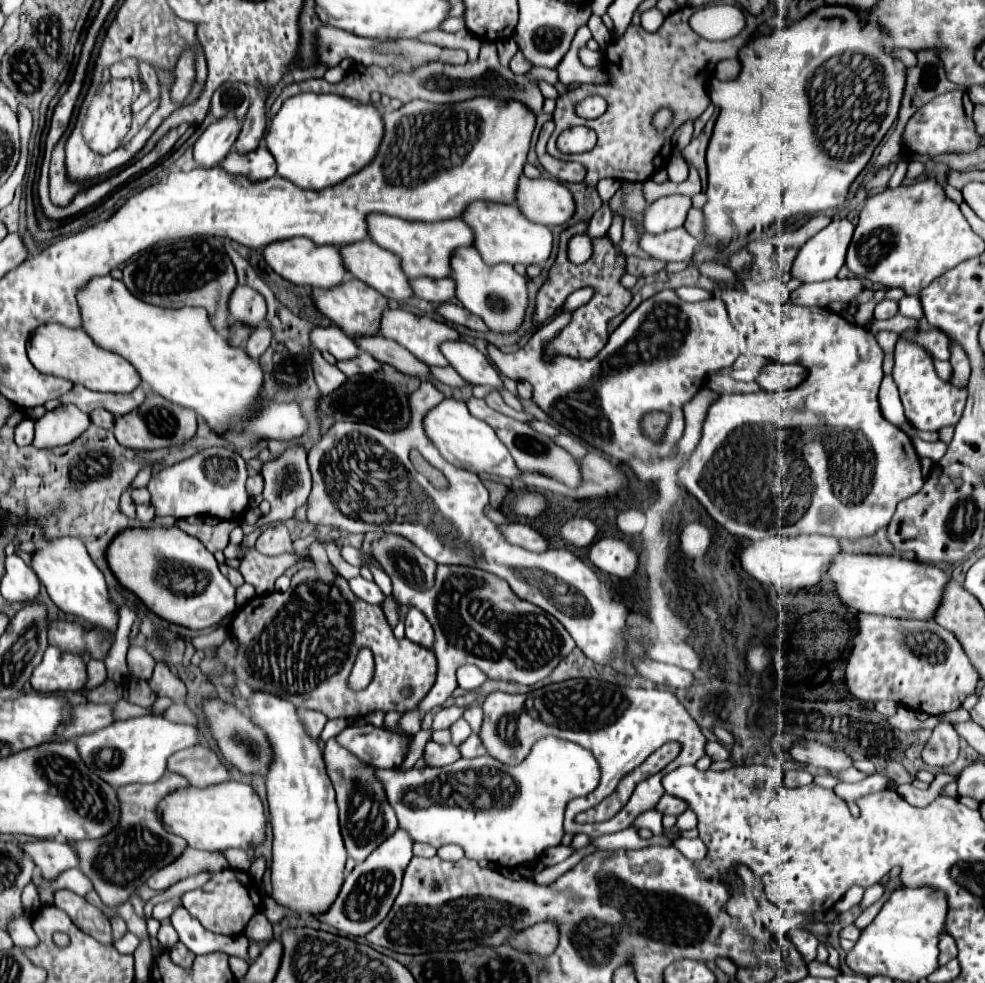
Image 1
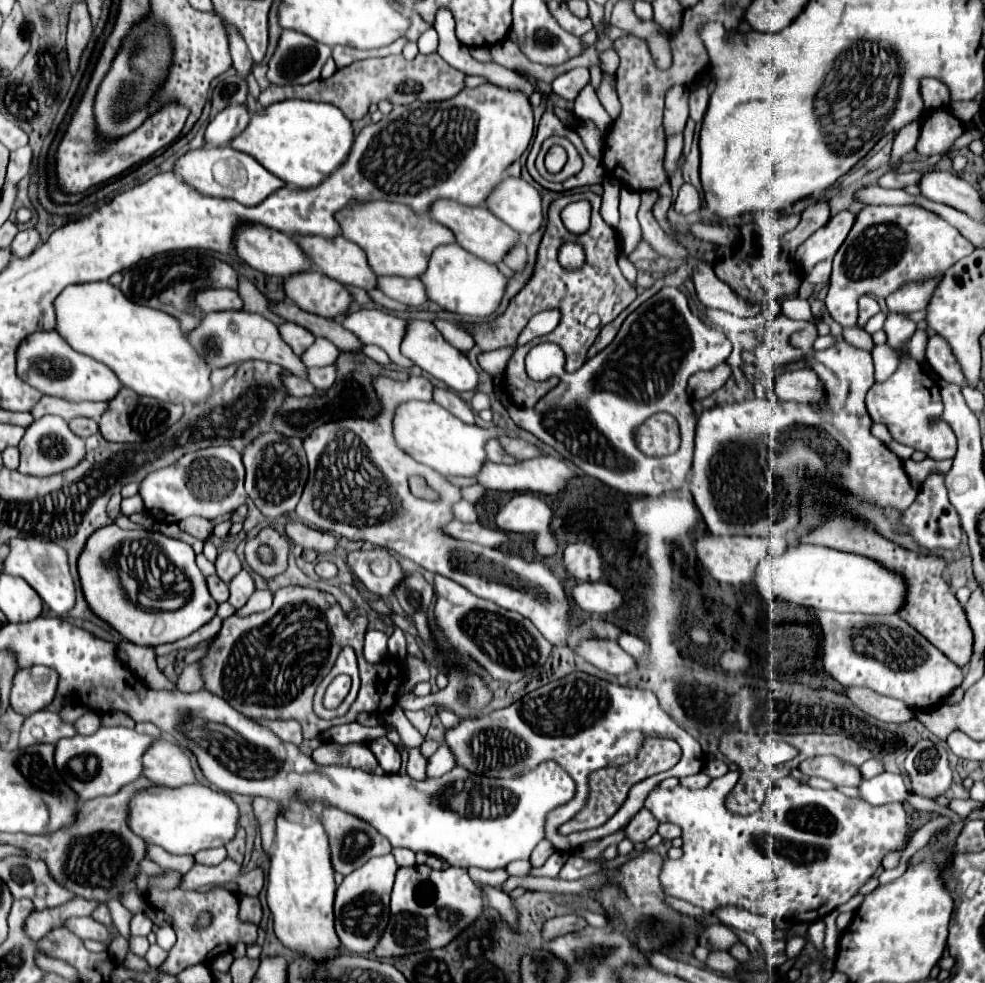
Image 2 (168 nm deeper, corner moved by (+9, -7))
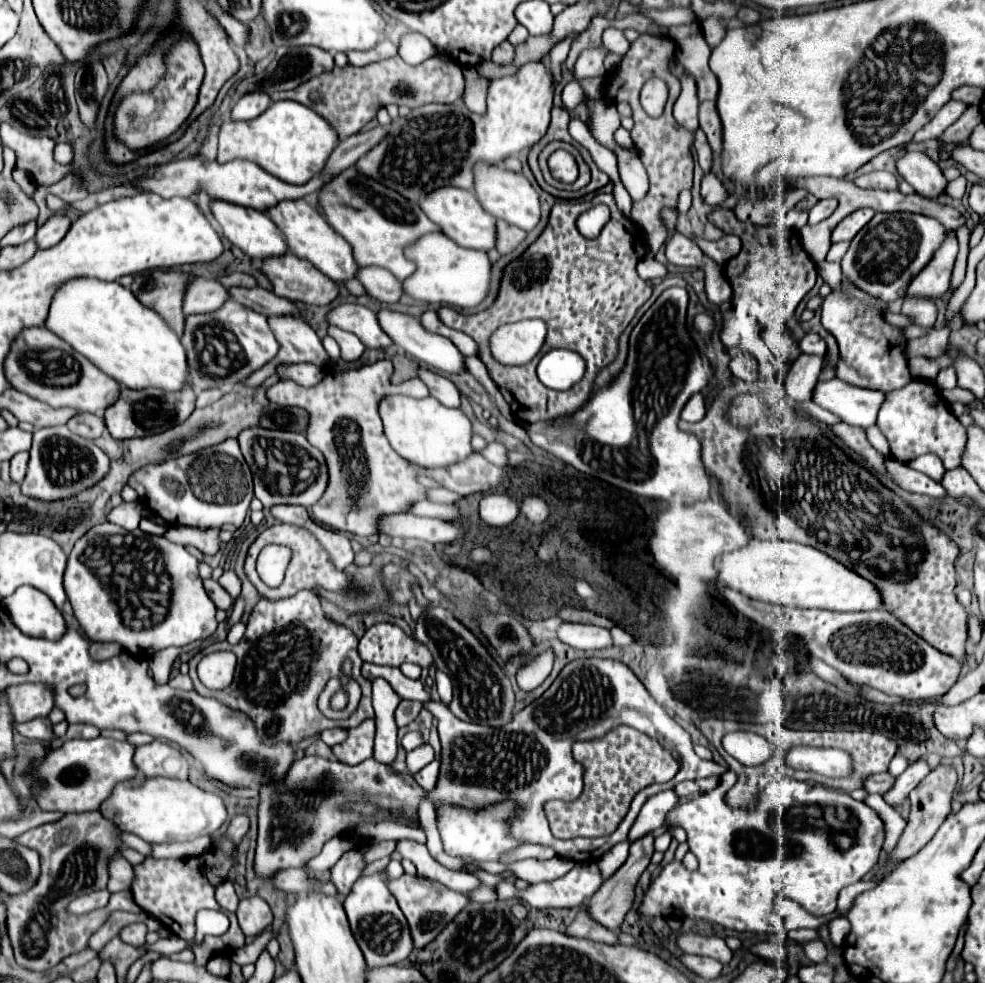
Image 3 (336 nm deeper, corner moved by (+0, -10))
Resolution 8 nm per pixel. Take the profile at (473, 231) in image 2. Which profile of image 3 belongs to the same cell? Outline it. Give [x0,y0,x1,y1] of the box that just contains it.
[420,188,496,250]

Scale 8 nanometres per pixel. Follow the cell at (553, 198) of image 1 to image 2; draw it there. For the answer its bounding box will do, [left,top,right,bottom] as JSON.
[487,177,543,235]

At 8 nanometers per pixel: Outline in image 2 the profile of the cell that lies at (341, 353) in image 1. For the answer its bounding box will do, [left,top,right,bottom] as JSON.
[279,323,315,355]

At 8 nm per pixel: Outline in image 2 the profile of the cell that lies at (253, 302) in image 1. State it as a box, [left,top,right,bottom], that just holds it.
[195,289,243,313]

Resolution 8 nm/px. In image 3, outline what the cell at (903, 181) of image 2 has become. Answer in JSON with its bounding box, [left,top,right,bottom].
[854,172,898,190]

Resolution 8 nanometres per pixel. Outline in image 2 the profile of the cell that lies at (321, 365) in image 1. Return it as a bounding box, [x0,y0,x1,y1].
[189,311,309,381]

